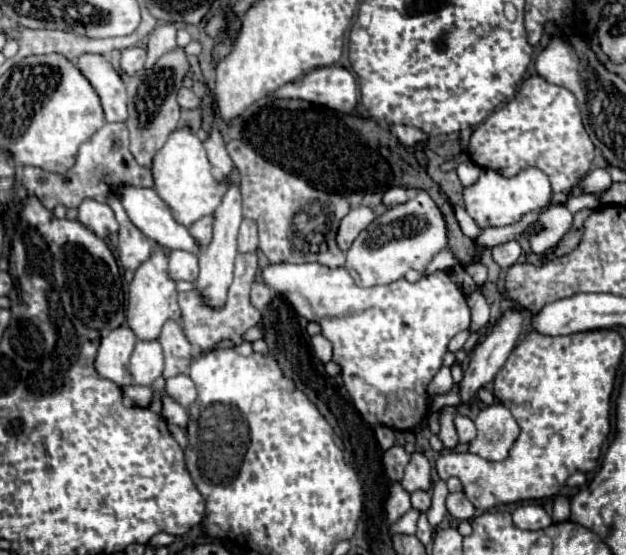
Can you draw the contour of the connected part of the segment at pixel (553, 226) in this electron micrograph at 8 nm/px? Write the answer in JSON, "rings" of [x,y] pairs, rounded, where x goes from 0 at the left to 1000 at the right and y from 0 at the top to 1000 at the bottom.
{"rings":[[[919,337],[912,348],[887,348],[883,351],[883,373],[877,373],[858,398],[861,413],[855,420],[848,420],[842,427],[845,434],[845,449],[861,459],[867,456],[871,449],[877,449],[883,438],[890,438],[903,413],[909,409],[909,402],[915,398],[915,387],[896,373],[899,362],[906,362],[912,351],[928,351],[928,341]]]}

